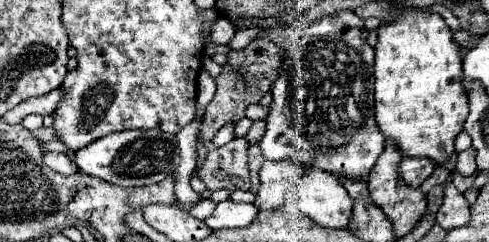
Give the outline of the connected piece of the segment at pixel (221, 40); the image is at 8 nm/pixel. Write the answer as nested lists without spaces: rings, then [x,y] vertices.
[[[219,17],[219,21],[215,23],[215,27],[211,31],[211,41],[215,45],[229,45],[233,35],[235,35],[235,29],[233,29],[231,21],[225,19],[225,17]]]

